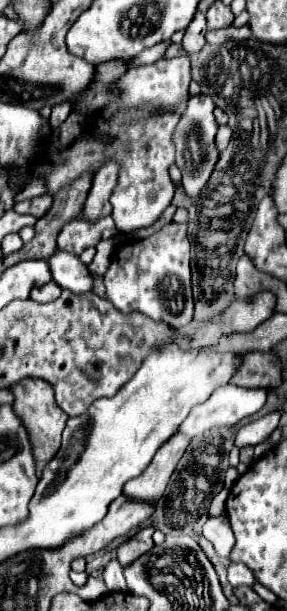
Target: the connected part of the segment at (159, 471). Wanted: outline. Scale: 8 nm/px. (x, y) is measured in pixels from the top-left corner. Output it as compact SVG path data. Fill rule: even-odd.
M175 433L169 441L165 441L165 447L161 447L161 451L157 451L157 455L153 457L149 471L125 483L125 497L151 505L157 503L165 495L171 473L177 467L179 459L183 457L189 441L191 439L181 433Z

